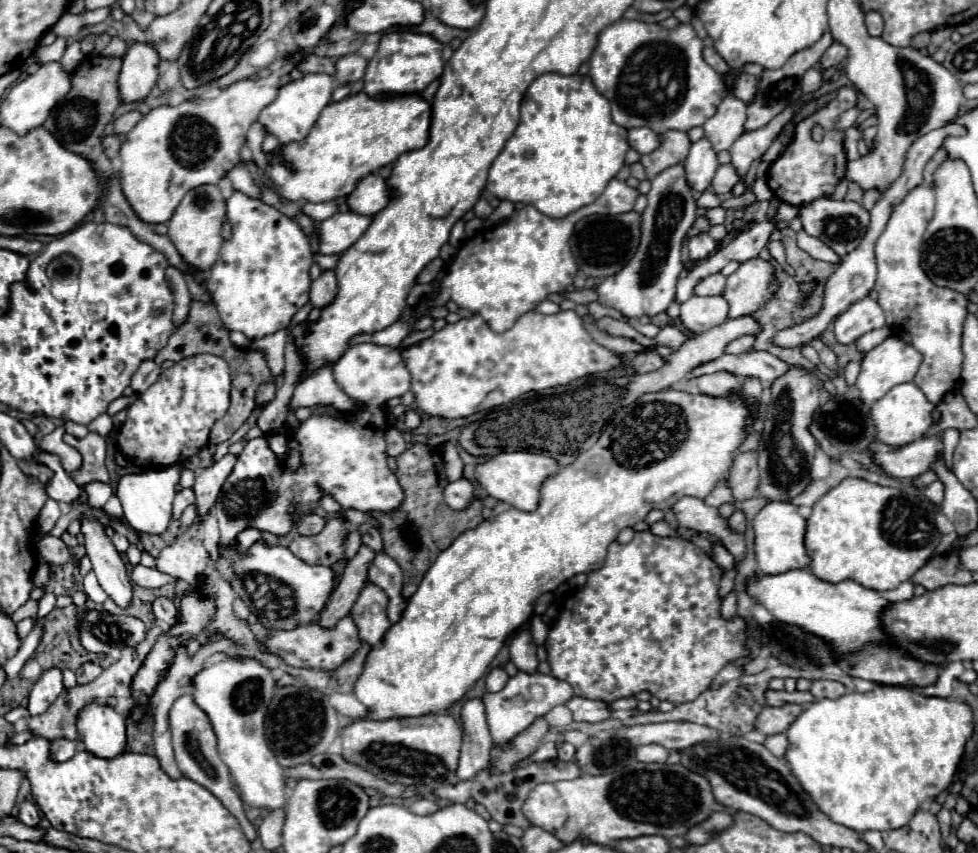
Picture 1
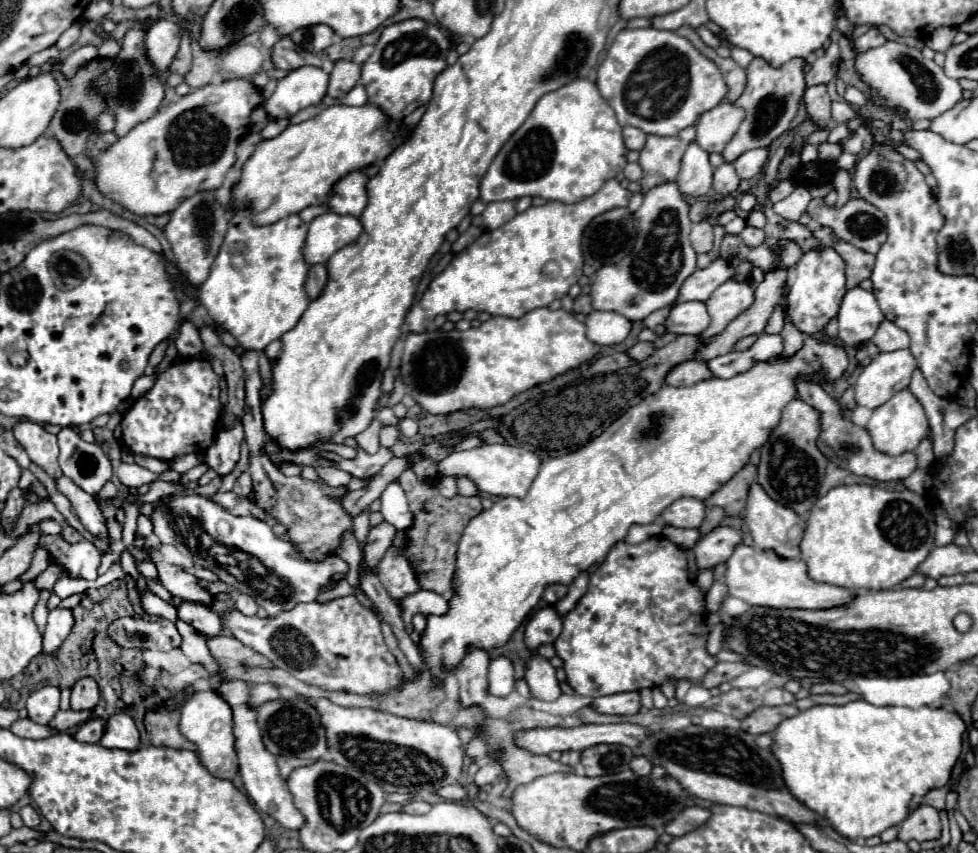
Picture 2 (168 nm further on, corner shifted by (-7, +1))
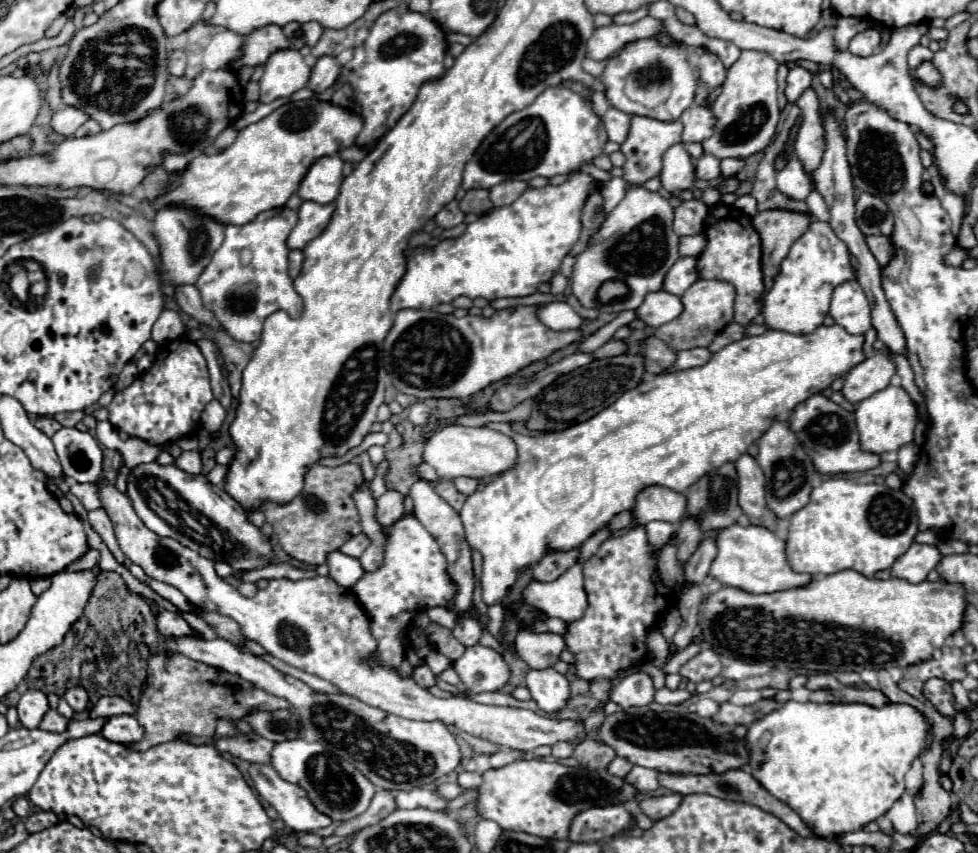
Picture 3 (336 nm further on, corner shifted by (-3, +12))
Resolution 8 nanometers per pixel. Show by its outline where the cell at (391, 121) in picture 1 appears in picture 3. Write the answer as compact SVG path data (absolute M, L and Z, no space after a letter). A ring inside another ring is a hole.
M290 102L264 120L240 130L236 142L220 154L200 154L192 160L184 174L172 176L172 182L178 182L178 188L158 198L158 202L192 206L222 224L242 226L264 210L284 206L288 198L296 194L296 188L300 188L300 180L304 180L304 172L308 172L312 160L334 156L340 150L354 146L360 128L360 114L352 114L332 102Z

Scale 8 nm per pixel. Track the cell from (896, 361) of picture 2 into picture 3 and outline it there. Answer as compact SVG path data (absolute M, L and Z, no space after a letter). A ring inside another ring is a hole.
M876 352L848 372L842 394L852 404L858 404L860 400L866 400L868 396L884 390L894 374L896 362L892 360L892 354Z

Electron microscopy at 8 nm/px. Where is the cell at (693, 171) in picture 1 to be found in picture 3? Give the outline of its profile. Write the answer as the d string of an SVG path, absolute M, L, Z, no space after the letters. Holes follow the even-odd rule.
M674 144L664 154L664 166L660 172L662 188L668 192L680 192L692 188L696 180L696 164L694 158L688 154L684 144Z

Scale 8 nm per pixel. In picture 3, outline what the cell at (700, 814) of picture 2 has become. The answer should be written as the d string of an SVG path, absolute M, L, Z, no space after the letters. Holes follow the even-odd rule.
M670 794L670 796L658 796L658 798L646 798L640 802L640 808L646 816L650 816L654 822L670 816L680 806L682 796Z

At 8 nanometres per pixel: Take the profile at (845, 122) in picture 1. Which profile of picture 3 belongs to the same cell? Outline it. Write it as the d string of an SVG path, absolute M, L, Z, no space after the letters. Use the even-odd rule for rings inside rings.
M792 156L792 160L788 160L788 164L778 172L776 186L782 194L786 194L792 200L806 200L806 196L812 190L812 184L802 160Z

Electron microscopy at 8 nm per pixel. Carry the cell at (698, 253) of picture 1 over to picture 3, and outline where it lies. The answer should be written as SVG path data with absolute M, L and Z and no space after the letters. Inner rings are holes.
M700 200L682 202L674 212L674 232L678 236L694 236L704 232L704 220L710 208Z

